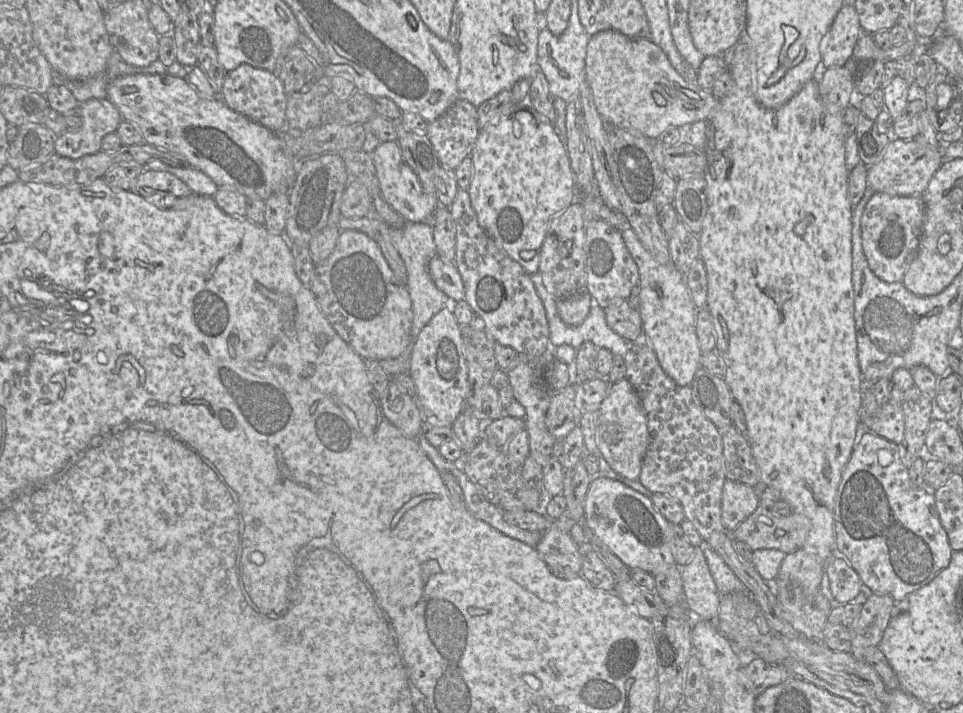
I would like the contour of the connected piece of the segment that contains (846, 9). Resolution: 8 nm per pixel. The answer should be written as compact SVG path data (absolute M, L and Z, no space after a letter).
M843 5L820 43L820 69L844 66L863 30L854 5Z

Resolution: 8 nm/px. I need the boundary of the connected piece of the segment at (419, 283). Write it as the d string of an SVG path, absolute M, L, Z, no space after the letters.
M376 216L362 217L360 219L342 217L338 222L338 228L342 231L356 230L363 232L376 241L378 237L389 237L393 246L404 261L407 270L406 288L410 295L414 314L411 329L411 342L399 357L377 361L390 376L408 373L414 340L419 335L421 329L423 329L439 311L445 307L451 307L450 298L436 287L429 273L429 262L436 255L432 224L430 221L416 223L404 222L400 227L391 227Z

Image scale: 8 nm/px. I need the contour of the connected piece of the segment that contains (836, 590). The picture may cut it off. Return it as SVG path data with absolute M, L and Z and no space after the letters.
M838 557L830 559L826 564L831 595L835 603L852 602L863 589L863 582L849 564L848 560Z

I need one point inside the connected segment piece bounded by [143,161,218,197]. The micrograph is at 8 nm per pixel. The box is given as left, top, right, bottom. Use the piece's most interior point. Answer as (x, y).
(198, 182)

